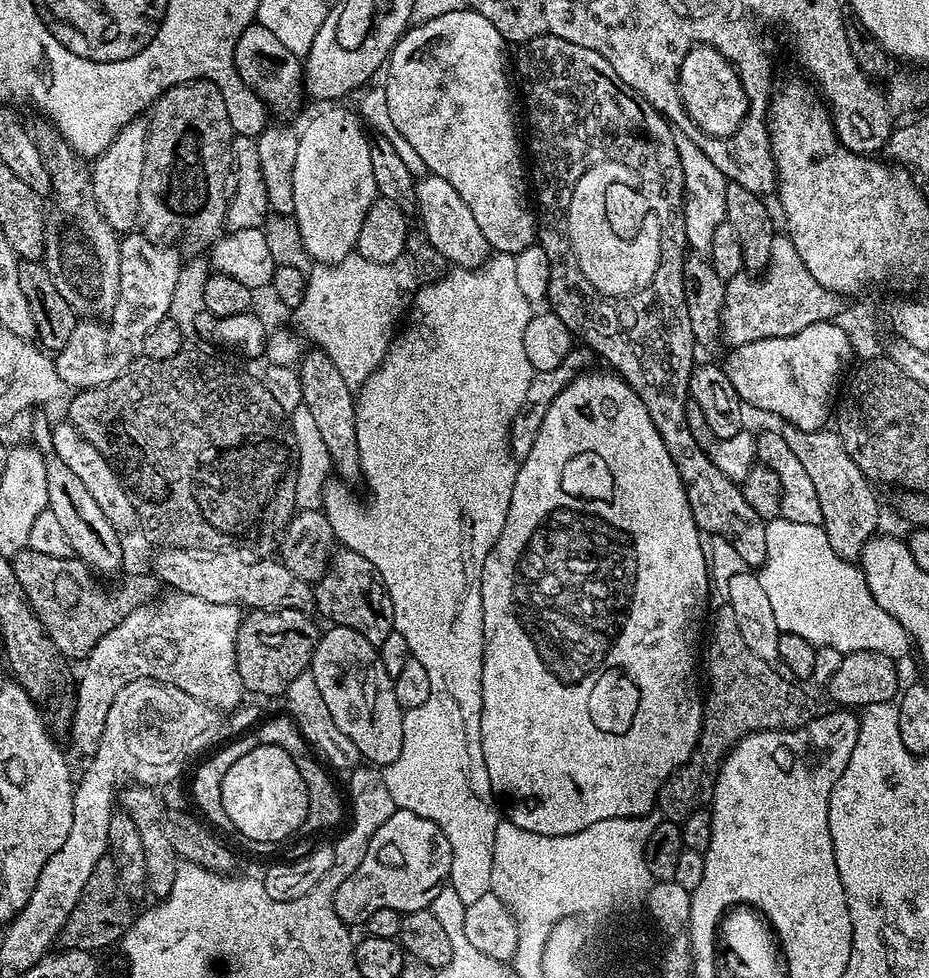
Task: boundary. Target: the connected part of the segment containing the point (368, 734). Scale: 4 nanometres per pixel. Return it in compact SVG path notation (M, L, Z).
M329 627L329 632L319 637L316 649L312 655L310 671L314 674L314 682L322 693L322 702L330 709L338 730L358 746L361 757L369 765L383 766L394 762L402 750L402 726L404 725L404 712L398 706L398 698L394 698L392 676L386 674L386 666L382 666L382 658L377 645L366 642L358 630L349 628Z

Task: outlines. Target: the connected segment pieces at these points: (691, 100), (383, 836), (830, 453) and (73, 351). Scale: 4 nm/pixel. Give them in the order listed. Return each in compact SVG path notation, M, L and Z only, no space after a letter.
M691 47L679 72L679 94L683 106L698 129L710 136L726 138L736 131L748 110L748 96L740 75L721 49Z
M397 808L394 814L390 814L390 818L386 818L386 822L382 822L382 826L378 826L378 830L374 830L374 838L370 838L370 846L366 846L366 854L362 854L362 862L358 862L354 874L350 874L336 891L334 906L336 907L338 918L342 918L344 923L349 926L355 926L359 920L360 923L366 922L370 918L370 914L374 914L374 910L398 910L402 914L405 912L423 912L428 909L430 902L434 902L434 898L438 898L438 894L448 884L451 865L452 847L450 846L450 838L446 838L446 834L442 834L440 827L434 822L430 822L430 818L422 818L410 810Z
M791 426L783 429L786 446L798 454L798 462L810 474L814 490L818 490L818 503L822 505L822 527L834 554L844 560L855 561L861 555L868 540L877 535L880 524L880 504L872 493L873 485L858 470L854 458L846 454L842 438L834 430L811 432Z
M133 230L123 237L120 241L120 250L121 250L121 262L119 263L119 285L118 288L118 300L117 304L113 307L111 312L111 319L120 320L120 324L102 324L106 322L80 322L77 323L74 334L70 334L70 342L66 342L66 346L62 346L55 353L54 363L56 369L58 370L58 378L62 378L62 382L69 389L79 390L81 388L93 388L94 386L102 386L103 384L109 384L114 382L114 378L118 378L123 372L129 368L135 360L143 353L144 343L146 342L146 334L150 334L150 330L154 330L154 326L158 326L158 322L169 319L170 313L168 312L172 308L172 299L176 296L176 287L180 284L180 260L181 257L177 255L171 247L165 246L163 243L157 242L155 240L148 239L144 235L143 231Z

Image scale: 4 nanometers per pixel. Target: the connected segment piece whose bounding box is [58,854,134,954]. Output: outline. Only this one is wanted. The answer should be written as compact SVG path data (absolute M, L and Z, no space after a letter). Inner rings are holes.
M104 855L94 866L94 872L83 887L78 904L66 919L66 924L62 926L59 943L65 949L82 948L85 952L96 954L99 953L99 948L108 948L115 940L116 943L123 941L134 919L131 903L133 904L133 901L120 884L116 863L112 861L111 855Z

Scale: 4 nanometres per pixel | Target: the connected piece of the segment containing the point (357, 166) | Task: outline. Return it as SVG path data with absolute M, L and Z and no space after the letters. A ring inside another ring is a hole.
M328 106L299 133L298 154L294 165L293 192L294 217L301 231L305 250L316 264L337 264L353 255L356 239L362 230L362 222L368 207L377 199L374 182L374 166L370 166L370 139L361 117L355 111L347 112L344 106Z

